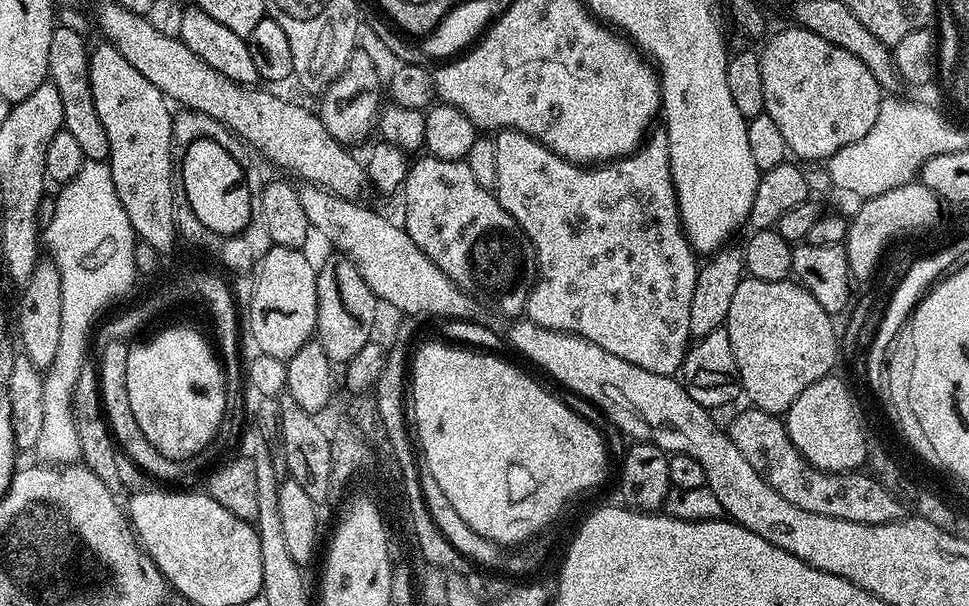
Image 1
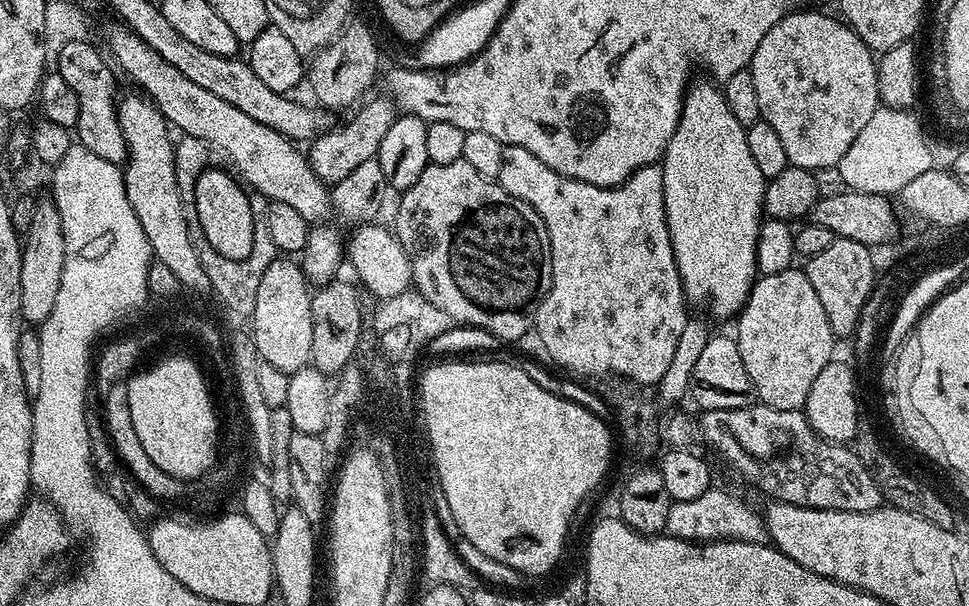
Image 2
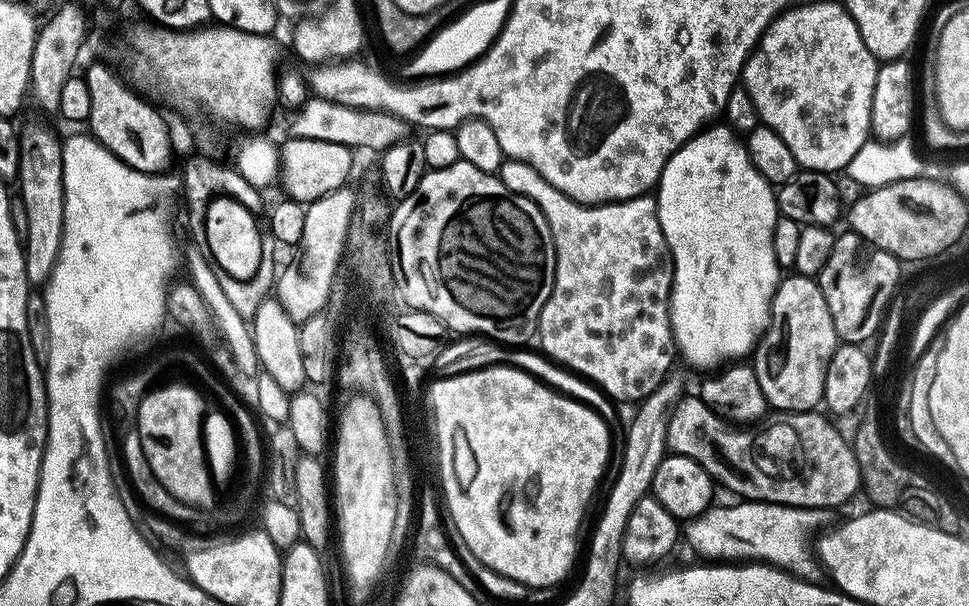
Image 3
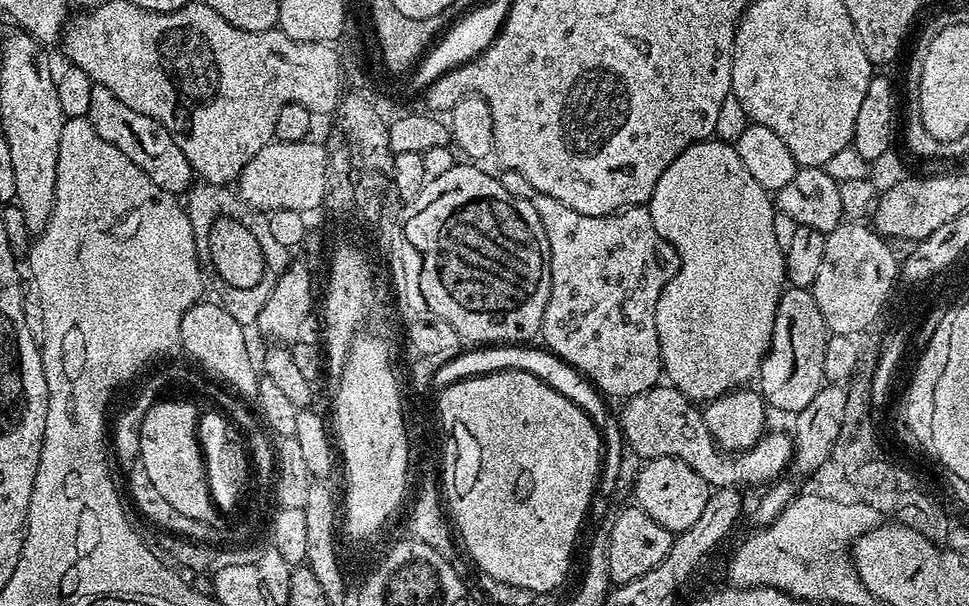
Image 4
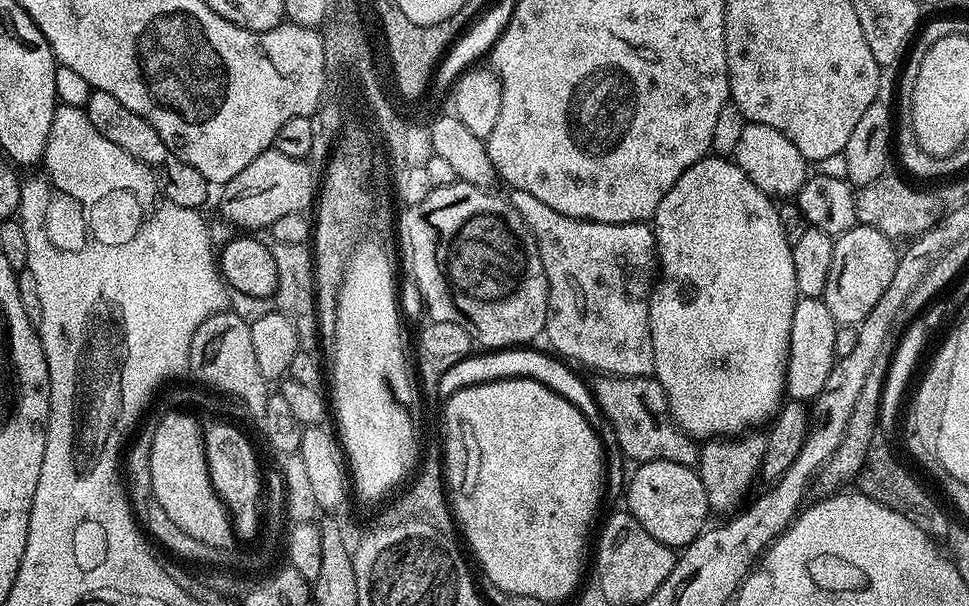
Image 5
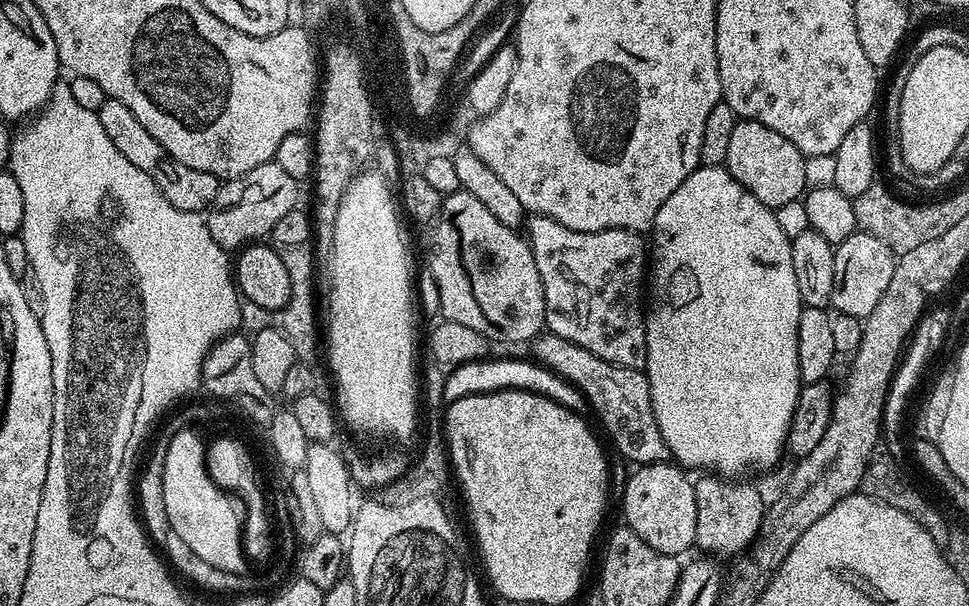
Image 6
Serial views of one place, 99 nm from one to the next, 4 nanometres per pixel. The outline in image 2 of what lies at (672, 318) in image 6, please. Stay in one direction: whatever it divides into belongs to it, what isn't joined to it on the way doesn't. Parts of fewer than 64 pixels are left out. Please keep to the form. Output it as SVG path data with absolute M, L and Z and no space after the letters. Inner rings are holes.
M693 83L687 89L680 121L664 151L664 209L685 297L689 301L697 300L705 304L716 316L732 318L744 307L752 285L758 279L756 247L764 216L766 181L762 170L758 170L754 157L750 155L745 125L740 124L734 114L730 114L730 106L726 106L723 91L715 83L707 83Z

